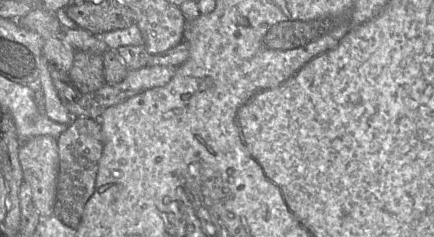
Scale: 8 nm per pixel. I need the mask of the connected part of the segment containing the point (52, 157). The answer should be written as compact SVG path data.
M41 135L22 143L18 151L23 181L32 189L32 201L41 218L53 215L59 169L55 138Z

